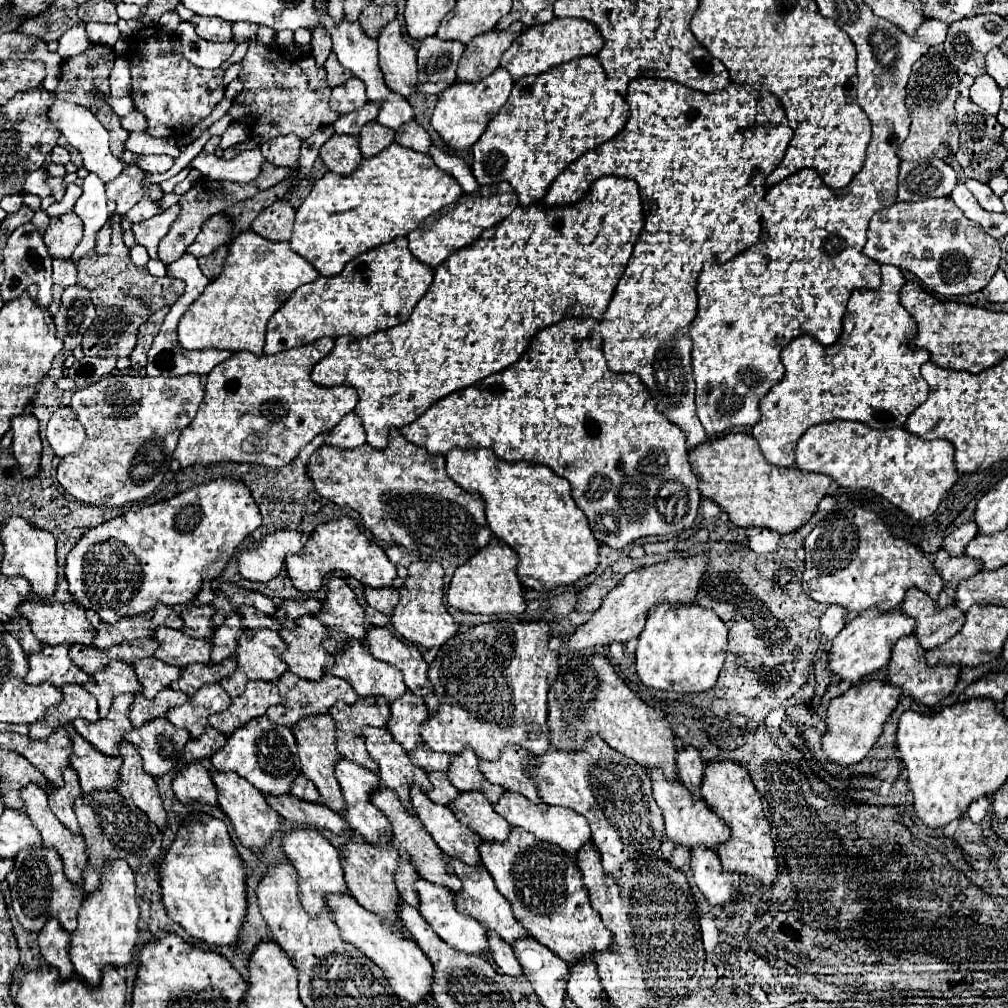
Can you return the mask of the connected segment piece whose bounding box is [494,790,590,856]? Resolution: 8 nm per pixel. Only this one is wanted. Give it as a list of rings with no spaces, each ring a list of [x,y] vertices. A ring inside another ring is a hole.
[[[502,792],[498,802],[494,804],[494,810],[506,818],[510,822],[510,826],[520,826],[526,828],[528,832],[536,834],[536,838],[546,840],[546,842],[554,842],[560,848],[564,848],[570,856],[576,856],[576,852],[590,840],[590,830],[588,830],[588,822],[582,814],[576,814],[572,810],[566,808],[554,808],[548,804],[534,804],[528,798],[520,796],[518,792]]]

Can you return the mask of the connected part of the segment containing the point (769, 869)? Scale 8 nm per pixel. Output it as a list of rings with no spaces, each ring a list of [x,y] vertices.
[[[712,760],[706,764],[706,772],[700,786],[700,796],[706,800],[706,804],[716,812],[728,828],[732,830],[728,842],[722,842],[716,846],[716,852],[724,864],[724,870],[728,872],[752,872],[752,876],[760,878],[766,884],[772,884],[776,878],[778,860],[774,854],[774,842],[770,838],[770,824],[764,816],[760,796],[754,788],[754,782],[750,774],[736,762],[736,760]]]

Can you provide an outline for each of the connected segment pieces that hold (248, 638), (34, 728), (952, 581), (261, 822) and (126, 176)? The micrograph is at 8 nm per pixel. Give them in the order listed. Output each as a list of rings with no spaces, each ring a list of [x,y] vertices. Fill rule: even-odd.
[[[244,630],[242,636],[236,640],[238,648],[236,648],[236,672],[228,678],[220,680],[220,686],[234,698],[240,692],[244,692],[248,680],[268,680],[268,682],[276,682],[286,670],[288,666],[284,666],[280,654],[284,652],[284,640],[278,638],[278,632],[274,630]]]
[[[64,684],[60,690],[62,690],[62,702],[52,706],[40,722],[34,722],[30,726],[30,736],[34,740],[48,738],[58,726],[70,724],[78,716],[86,718],[88,722],[96,722],[100,718],[96,698],[90,692],[86,692],[82,686]]]
[[[940,548],[936,552],[934,566],[938,568],[940,576],[946,582],[944,590],[940,592],[938,602],[936,602],[940,608],[944,608],[944,606],[954,602],[954,596],[956,596],[960,580],[978,574],[980,568],[982,568],[982,562],[978,558],[970,558],[970,556],[950,556],[946,550]]]
[[[210,770],[210,774],[212,774],[214,786],[218,790],[218,806],[230,818],[238,840],[248,848],[262,850],[262,846],[268,842],[268,838],[276,832],[282,818],[266,804],[264,794],[260,794],[260,790],[256,790],[252,784],[244,782],[244,778],[240,778],[238,774],[218,772],[218,770]]]
[[[126,164],[124,170],[120,172],[120,176],[116,178],[116,182],[106,186],[106,196],[116,202],[116,212],[128,212],[142,196],[152,198],[156,204],[160,204],[160,186],[142,186],[142,178],[146,176],[146,172],[142,172],[138,166],[134,164]]]

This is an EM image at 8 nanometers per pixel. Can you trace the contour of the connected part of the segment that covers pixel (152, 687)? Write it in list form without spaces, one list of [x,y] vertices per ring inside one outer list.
[[[154,656],[150,658],[142,658],[142,660],[136,660],[132,662],[132,668],[136,670],[136,676],[138,676],[138,682],[142,684],[142,694],[146,698],[152,698],[158,694],[158,690],[170,686],[178,674],[180,674],[180,668],[176,666],[170,666]]]

